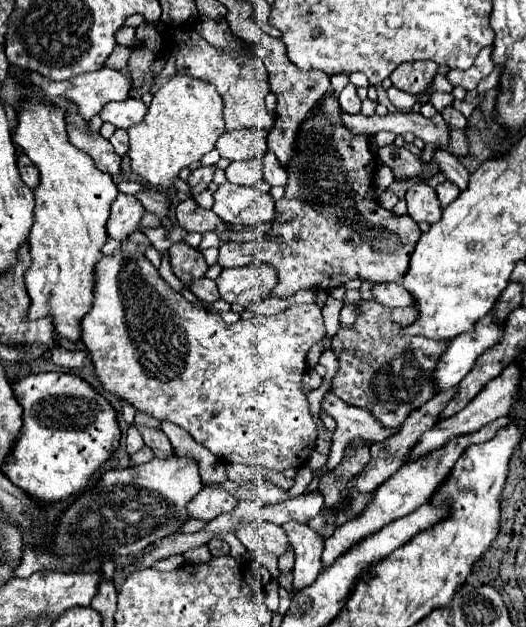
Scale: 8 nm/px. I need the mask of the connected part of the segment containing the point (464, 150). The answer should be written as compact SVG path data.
M449 126L449 144L445 146L445 150L449 154L453 154L455 158L465 158L469 156L469 140L467 140L467 130L461 128L451 128Z

